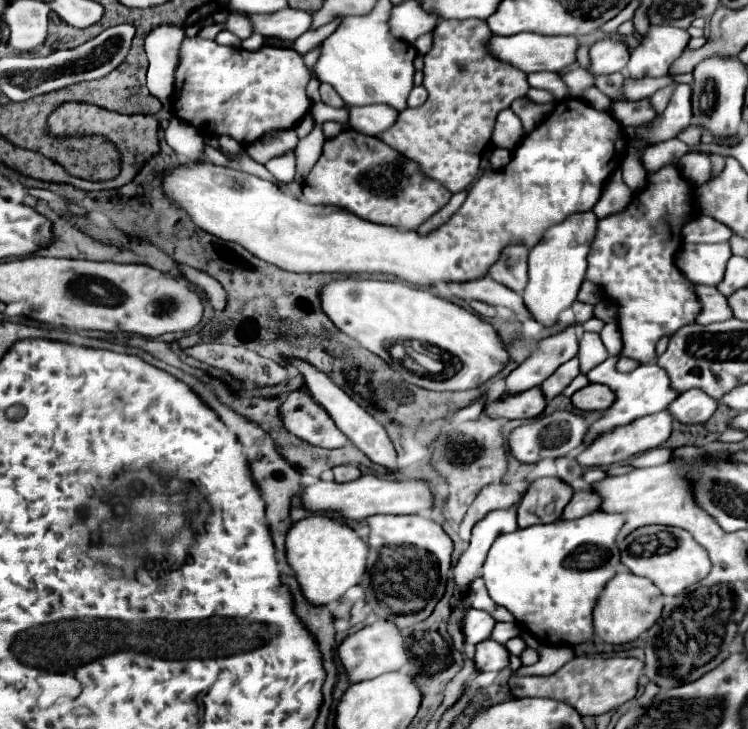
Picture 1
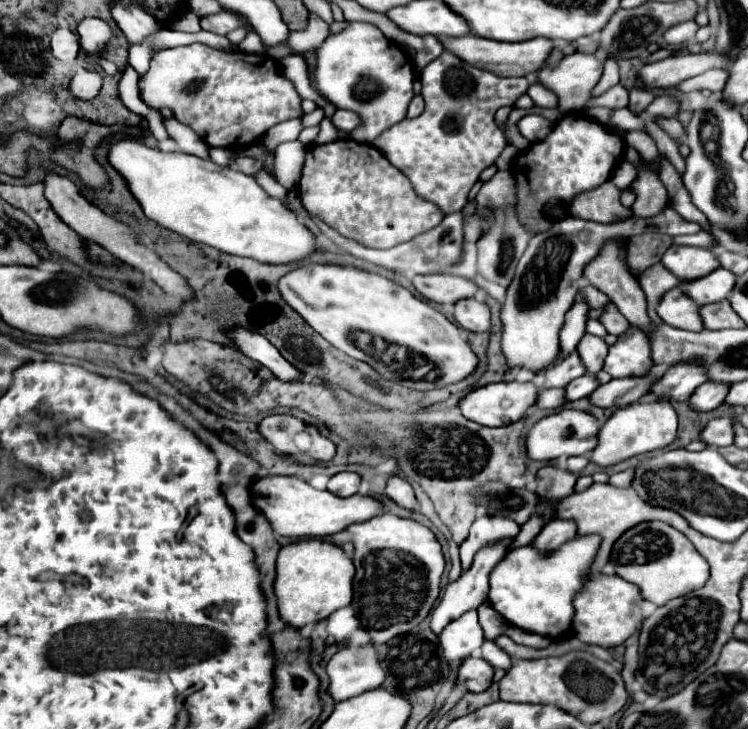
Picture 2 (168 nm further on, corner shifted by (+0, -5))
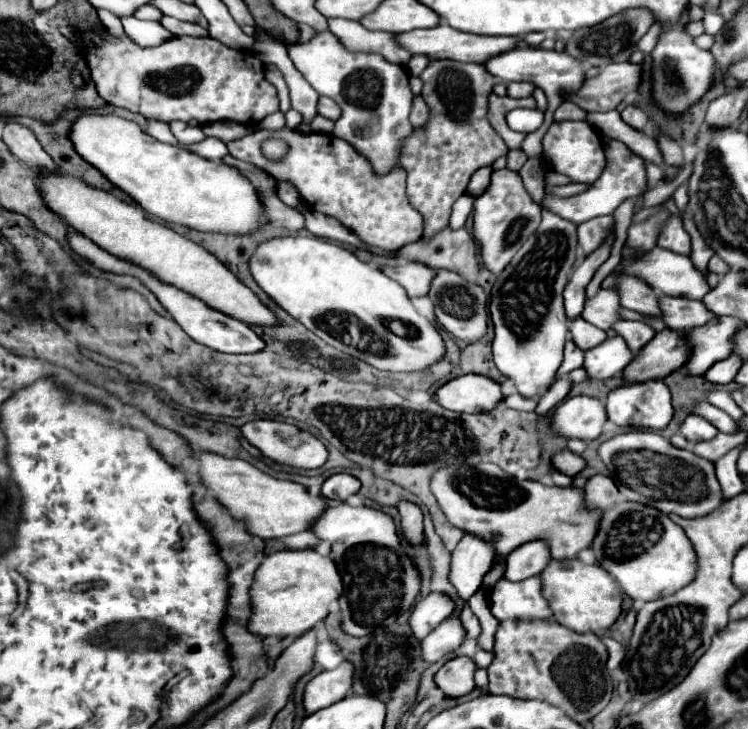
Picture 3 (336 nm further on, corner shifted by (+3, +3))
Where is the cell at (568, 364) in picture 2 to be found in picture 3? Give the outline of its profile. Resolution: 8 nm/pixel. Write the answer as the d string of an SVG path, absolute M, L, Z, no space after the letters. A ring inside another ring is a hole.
M567 341L565 343L565 359L563 359L557 375L569 373L569 371L573 371L573 369L577 369L581 365L583 365L583 351L579 347L575 347L573 341Z

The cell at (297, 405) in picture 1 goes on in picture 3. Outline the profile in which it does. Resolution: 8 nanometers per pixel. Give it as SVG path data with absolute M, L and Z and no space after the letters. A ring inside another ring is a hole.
M259 419L259 421L251 421L241 425L241 435L253 445L257 447L265 457L273 459L279 465L287 465L287 467L295 467L295 469L319 469L325 465L327 461L327 449L325 445L315 439L311 433L297 429L295 425L289 423L281 423L281 421L271 421L271 419Z

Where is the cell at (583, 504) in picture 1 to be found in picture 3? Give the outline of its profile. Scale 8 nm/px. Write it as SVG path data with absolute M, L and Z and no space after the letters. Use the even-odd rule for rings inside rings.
M535 541L535 543L525 543L521 547L517 547L505 563L505 573L503 577L507 577L507 581L523 581L529 579L533 575L539 575L545 565L549 563L549 549L543 541Z

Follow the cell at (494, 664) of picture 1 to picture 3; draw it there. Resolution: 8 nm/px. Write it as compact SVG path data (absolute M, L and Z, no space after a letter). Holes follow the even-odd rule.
M455 657L435 673L435 685L445 693L445 697L457 699L475 689L473 673L475 663L469 657Z

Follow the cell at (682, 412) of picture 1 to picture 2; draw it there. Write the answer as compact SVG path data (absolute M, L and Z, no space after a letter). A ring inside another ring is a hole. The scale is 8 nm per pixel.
M710 381L702 383L702 387L698 387L692 393L688 403L690 403L690 407L698 407L698 411L712 411L724 403L728 389L730 387L724 383L710 383Z

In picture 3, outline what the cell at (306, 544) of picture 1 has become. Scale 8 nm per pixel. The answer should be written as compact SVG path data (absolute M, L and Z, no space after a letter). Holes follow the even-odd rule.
M315 549L303 551L275 551L263 559L255 571L251 585L251 613L249 631L259 637L279 637L297 639L309 631L315 623L327 617L329 603L337 599L343 591L341 577L335 563L329 557L319 555Z

